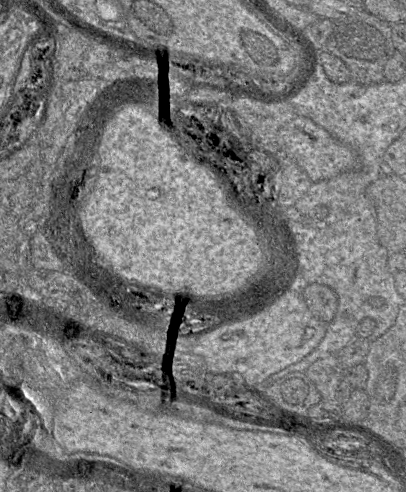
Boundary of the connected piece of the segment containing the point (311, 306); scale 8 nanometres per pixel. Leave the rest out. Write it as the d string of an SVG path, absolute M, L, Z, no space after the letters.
M319 283L300 286L308 309L321 321L326 324L330 323L338 307L338 298L335 292L328 286Z

